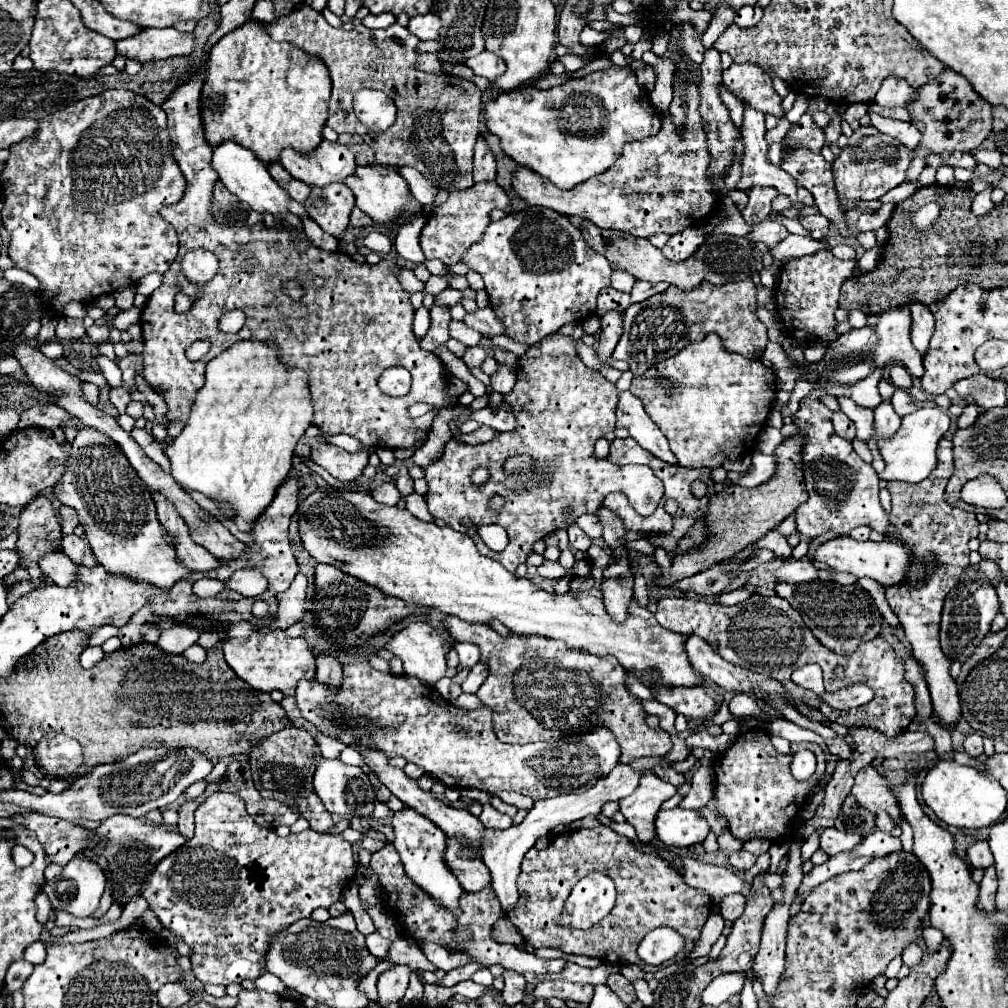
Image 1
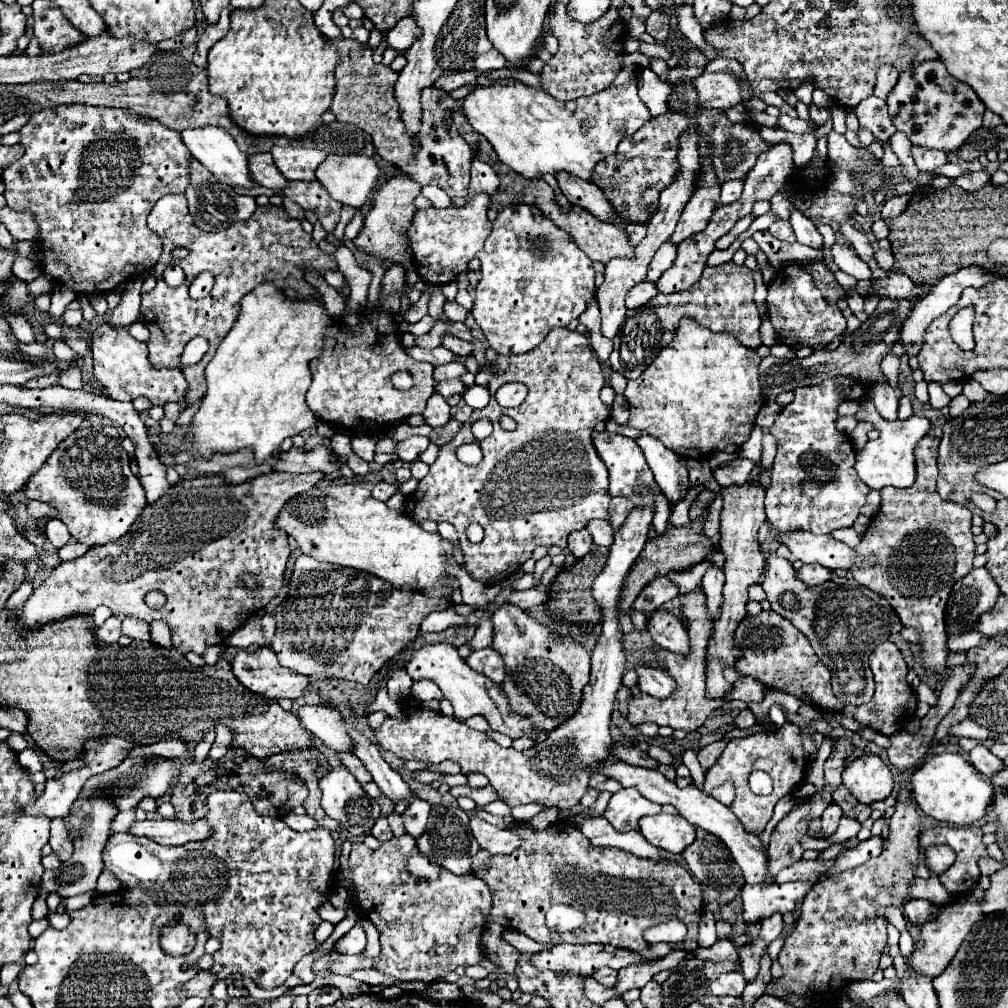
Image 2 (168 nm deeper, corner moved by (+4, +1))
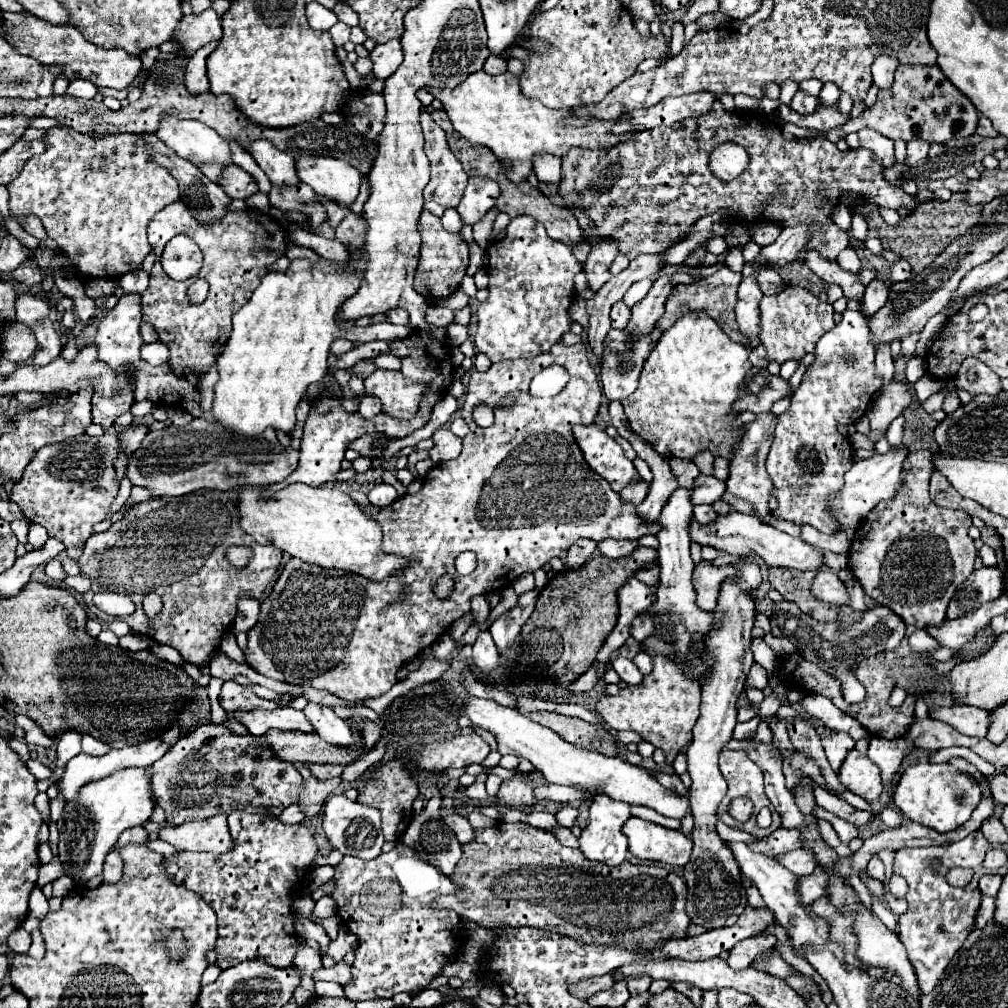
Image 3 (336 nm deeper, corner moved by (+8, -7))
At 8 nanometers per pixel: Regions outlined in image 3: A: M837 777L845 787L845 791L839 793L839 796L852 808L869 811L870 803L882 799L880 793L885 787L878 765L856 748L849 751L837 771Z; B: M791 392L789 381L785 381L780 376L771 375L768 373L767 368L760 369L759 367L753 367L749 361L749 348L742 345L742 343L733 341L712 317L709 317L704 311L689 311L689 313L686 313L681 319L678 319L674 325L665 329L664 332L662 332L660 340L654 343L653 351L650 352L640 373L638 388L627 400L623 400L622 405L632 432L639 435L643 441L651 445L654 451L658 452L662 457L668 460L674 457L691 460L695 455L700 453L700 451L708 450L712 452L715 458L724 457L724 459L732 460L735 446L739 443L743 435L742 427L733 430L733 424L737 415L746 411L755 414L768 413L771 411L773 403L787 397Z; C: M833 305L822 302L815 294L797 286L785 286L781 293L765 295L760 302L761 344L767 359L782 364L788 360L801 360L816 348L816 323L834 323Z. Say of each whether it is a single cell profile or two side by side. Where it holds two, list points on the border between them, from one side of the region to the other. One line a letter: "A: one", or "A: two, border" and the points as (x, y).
A: two, border (845, 790), (848, 789), (854, 792), (869, 804)
B: two, border (752, 365), (738, 384), (738, 396), (731, 405), (731, 408), (737, 414)
C: one

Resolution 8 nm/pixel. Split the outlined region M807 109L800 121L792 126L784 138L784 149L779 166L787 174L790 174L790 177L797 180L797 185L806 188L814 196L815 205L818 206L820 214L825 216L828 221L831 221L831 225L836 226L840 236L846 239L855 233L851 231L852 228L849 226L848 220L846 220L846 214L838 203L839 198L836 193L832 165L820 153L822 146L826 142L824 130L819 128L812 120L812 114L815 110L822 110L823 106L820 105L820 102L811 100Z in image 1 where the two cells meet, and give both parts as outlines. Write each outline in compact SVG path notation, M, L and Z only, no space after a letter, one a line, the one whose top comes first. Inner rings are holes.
M811 100L807 109L800 121L794 124L786 134L783 147L807 147L811 152L820 153L826 138L823 128L819 128L812 120L812 114L815 110L822 110L823 106L820 105L820 102Z
M807 147L784 148L779 166L787 174L790 174L790 177L797 180L797 185L806 188L814 196L815 205L818 206L820 214L831 221L831 225L836 226L842 238L846 239L855 234L851 231L852 228L846 220L846 214L838 203L839 198L836 193L832 165L822 157L821 153L811 152Z

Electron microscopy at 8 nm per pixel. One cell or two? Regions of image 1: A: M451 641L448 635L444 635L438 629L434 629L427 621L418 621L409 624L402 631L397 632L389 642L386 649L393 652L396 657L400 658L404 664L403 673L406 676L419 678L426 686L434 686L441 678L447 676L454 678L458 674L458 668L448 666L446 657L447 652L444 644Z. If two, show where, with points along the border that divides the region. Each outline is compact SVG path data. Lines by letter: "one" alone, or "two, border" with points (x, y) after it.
A: one

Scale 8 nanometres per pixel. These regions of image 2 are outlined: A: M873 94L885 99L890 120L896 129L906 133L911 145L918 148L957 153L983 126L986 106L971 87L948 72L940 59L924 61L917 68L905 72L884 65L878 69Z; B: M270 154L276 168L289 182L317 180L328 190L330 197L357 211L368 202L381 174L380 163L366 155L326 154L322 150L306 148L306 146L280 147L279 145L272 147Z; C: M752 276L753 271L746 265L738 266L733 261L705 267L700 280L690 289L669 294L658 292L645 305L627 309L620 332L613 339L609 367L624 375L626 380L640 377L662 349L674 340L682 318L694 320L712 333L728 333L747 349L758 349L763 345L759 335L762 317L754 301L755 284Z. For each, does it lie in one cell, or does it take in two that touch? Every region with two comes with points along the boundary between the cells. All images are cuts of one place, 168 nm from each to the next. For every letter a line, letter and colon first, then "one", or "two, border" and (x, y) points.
A: two, border (900, 72), (897, 81), (885, 99)
B: two, border (327, 154), (323, 162), (316, 169), (316, 179)
C: one

